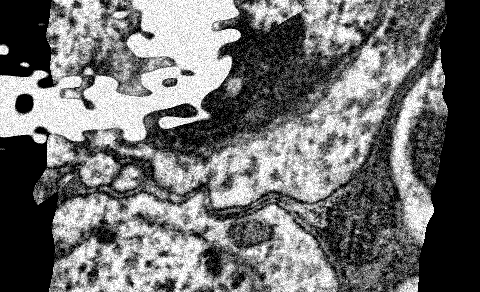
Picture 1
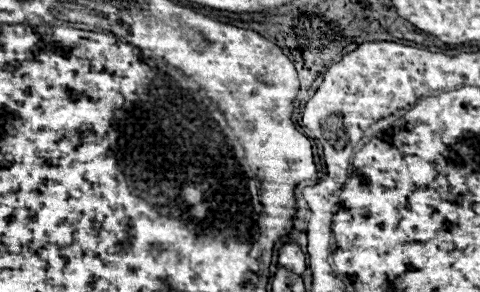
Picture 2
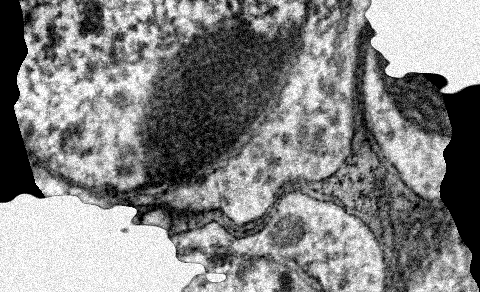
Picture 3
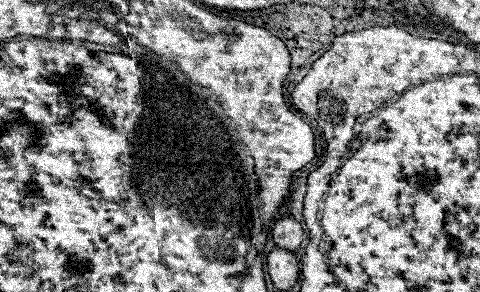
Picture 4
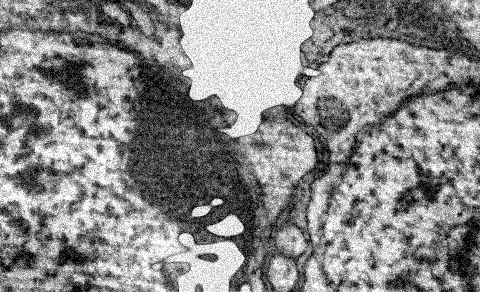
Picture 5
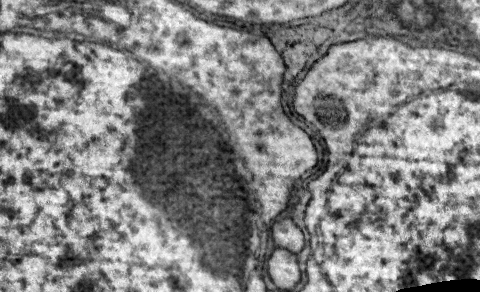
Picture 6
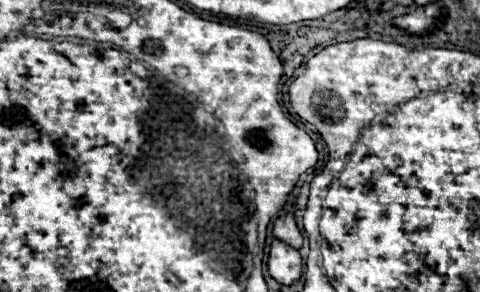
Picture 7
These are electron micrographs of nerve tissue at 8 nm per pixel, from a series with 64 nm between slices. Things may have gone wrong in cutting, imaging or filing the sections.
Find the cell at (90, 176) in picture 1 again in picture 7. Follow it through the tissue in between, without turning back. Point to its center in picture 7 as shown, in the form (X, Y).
(285, 263)

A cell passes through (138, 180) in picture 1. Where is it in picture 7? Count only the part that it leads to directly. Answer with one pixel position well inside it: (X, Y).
(285, 229)

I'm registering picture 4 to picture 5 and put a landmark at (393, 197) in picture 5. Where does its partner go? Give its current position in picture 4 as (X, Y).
(391, 186)

